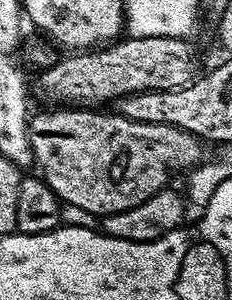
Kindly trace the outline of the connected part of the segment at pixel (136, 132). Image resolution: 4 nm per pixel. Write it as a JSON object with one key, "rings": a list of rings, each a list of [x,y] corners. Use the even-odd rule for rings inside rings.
{"rings":[[[67,108],[71,110],[49,110],[45,114],[39,114],[30,119],[29,133],[31,139],[32,152],[34,154],[34,165],[41,173],[43,180],[47,182],[52,191],[56,194],[60,203],[67,203],[69,205],[76,205],[78,208],[83,208],[94,216],[100,214],[112,214],[118,216],[126,210],[131,210],[135,206],[141,205],[142,202],[149,200],[151,196],[159,190],[164,189],[168,185],[167,182],[171,178],[171,173],[174,170],[186,171],[188,168],[198,166],[205,158],[203,153],[204,143],[200,141],[195,134],[190,130],[184,129],[178,125],[172,125],[170,122],[138,122],[132,118],[127,118],[122,112],[115,112],[115,114],[102,114],[102,109],[99,108]]]}

